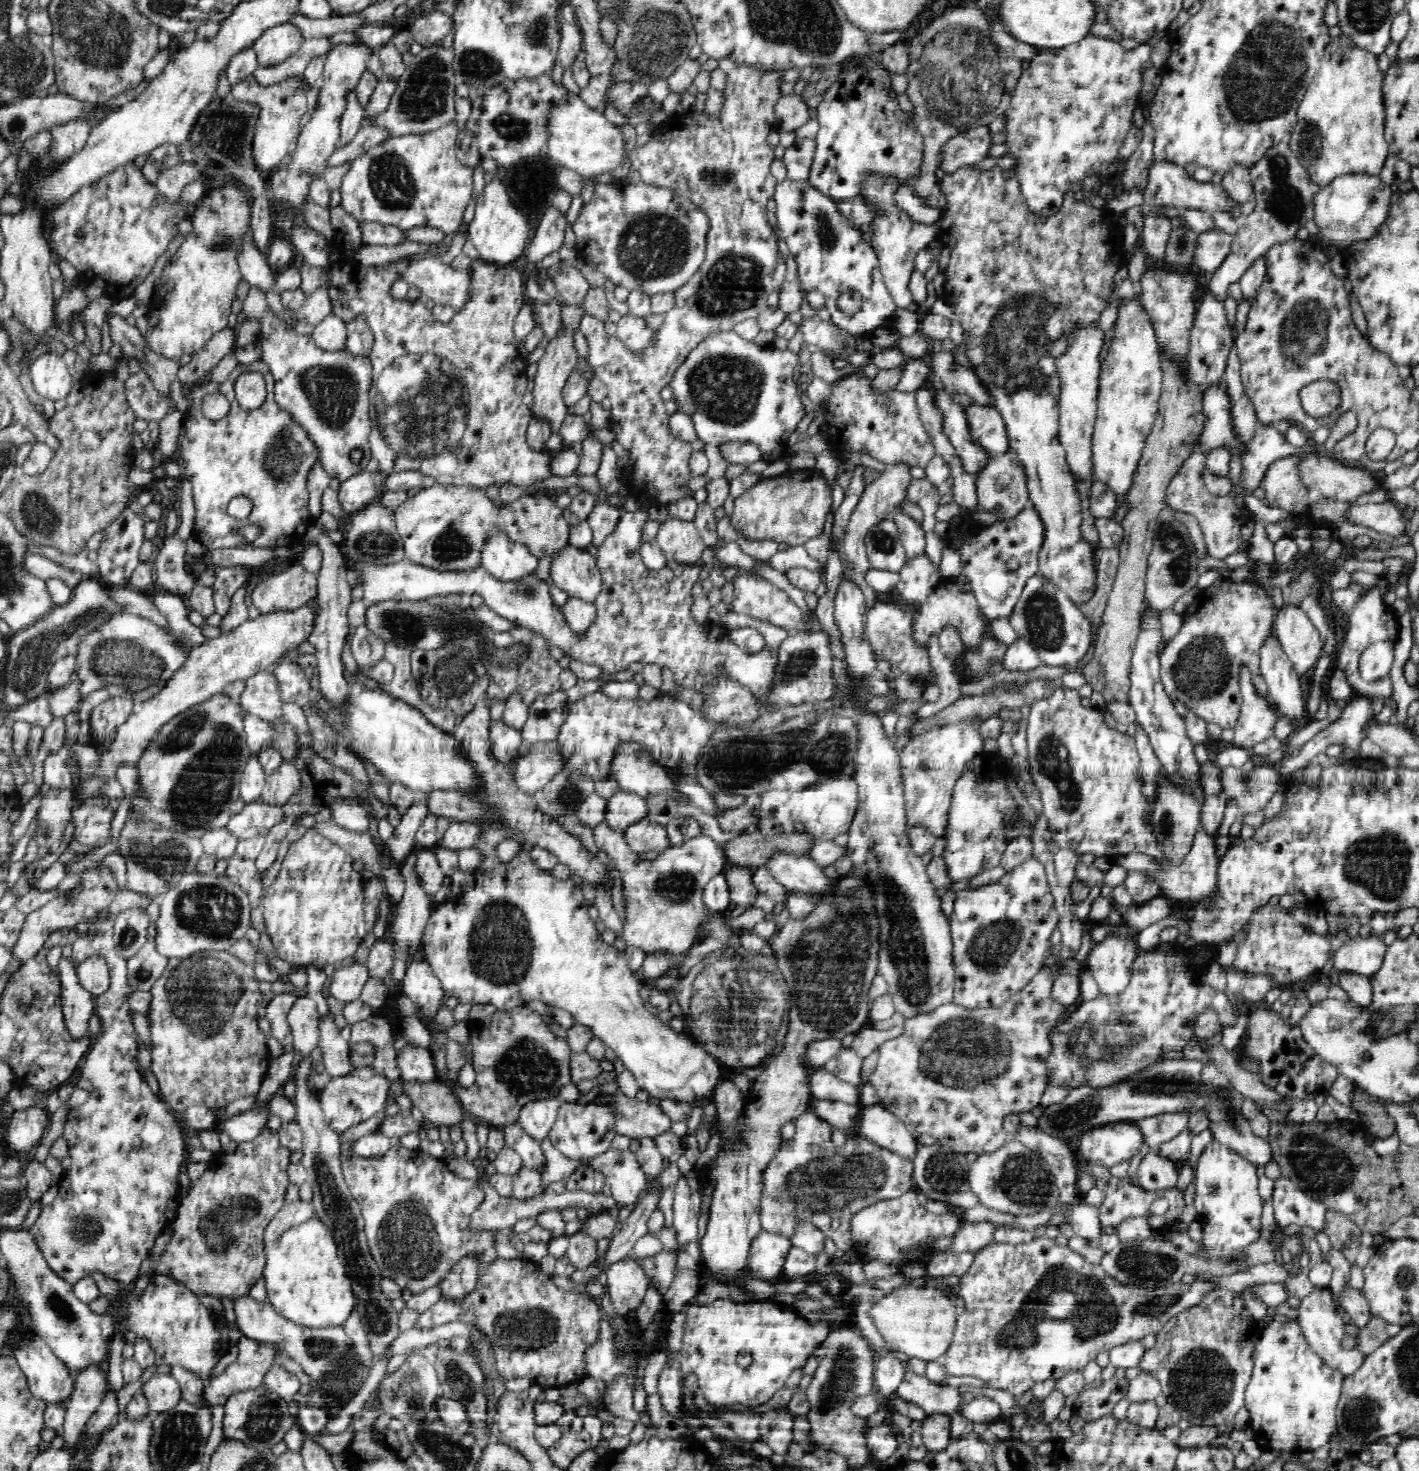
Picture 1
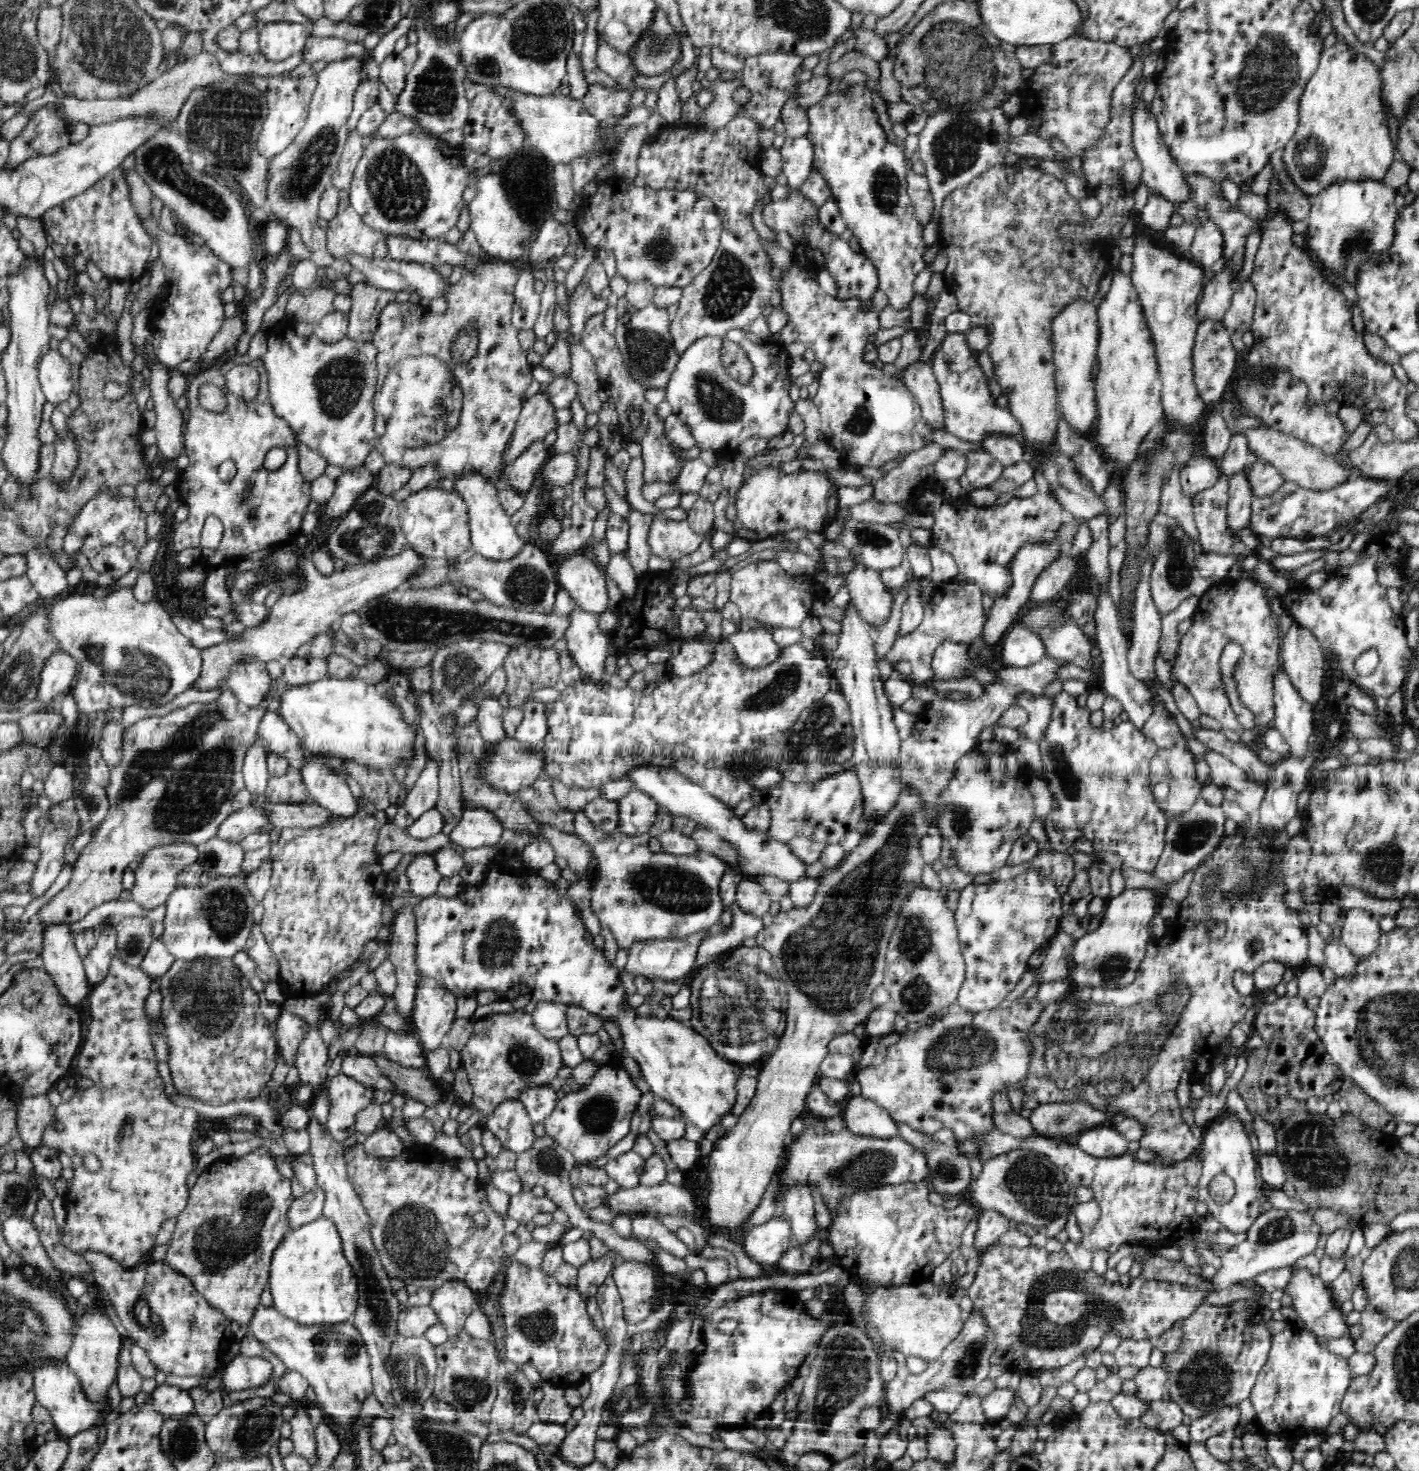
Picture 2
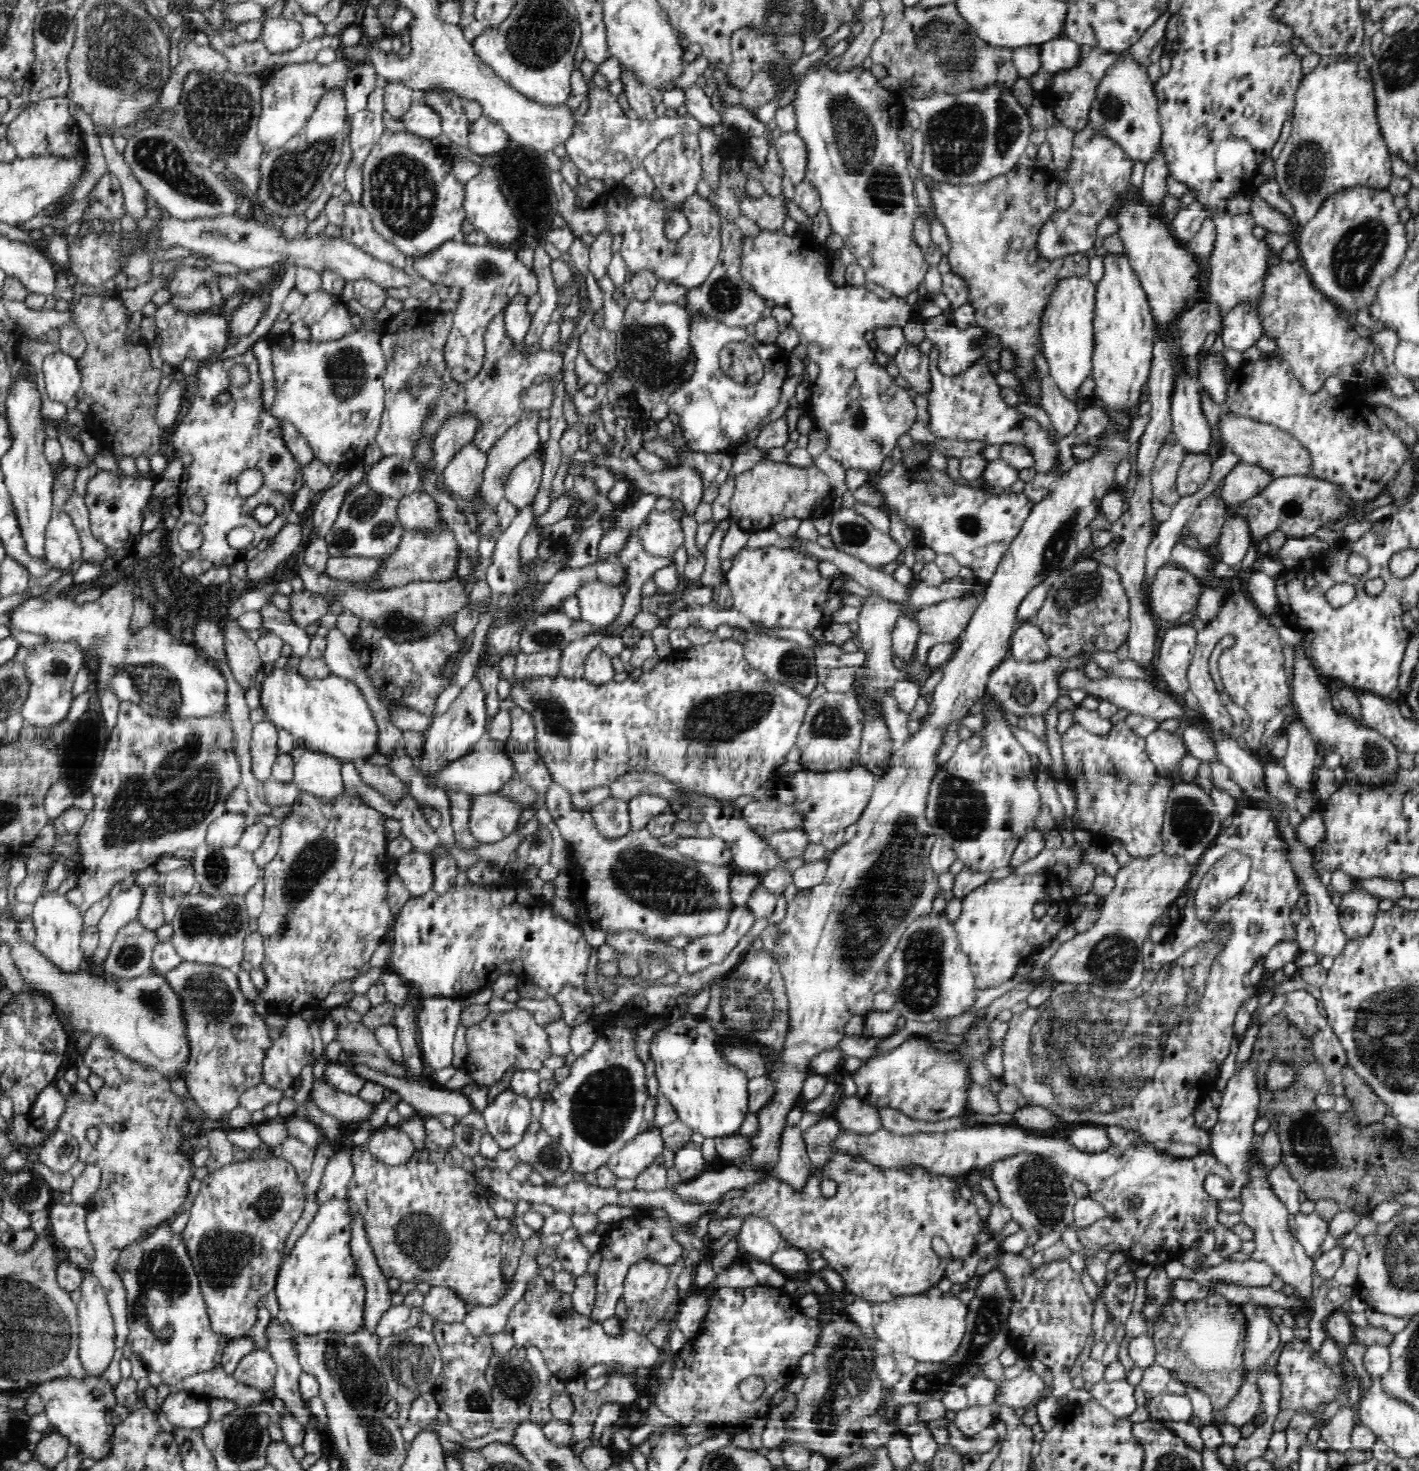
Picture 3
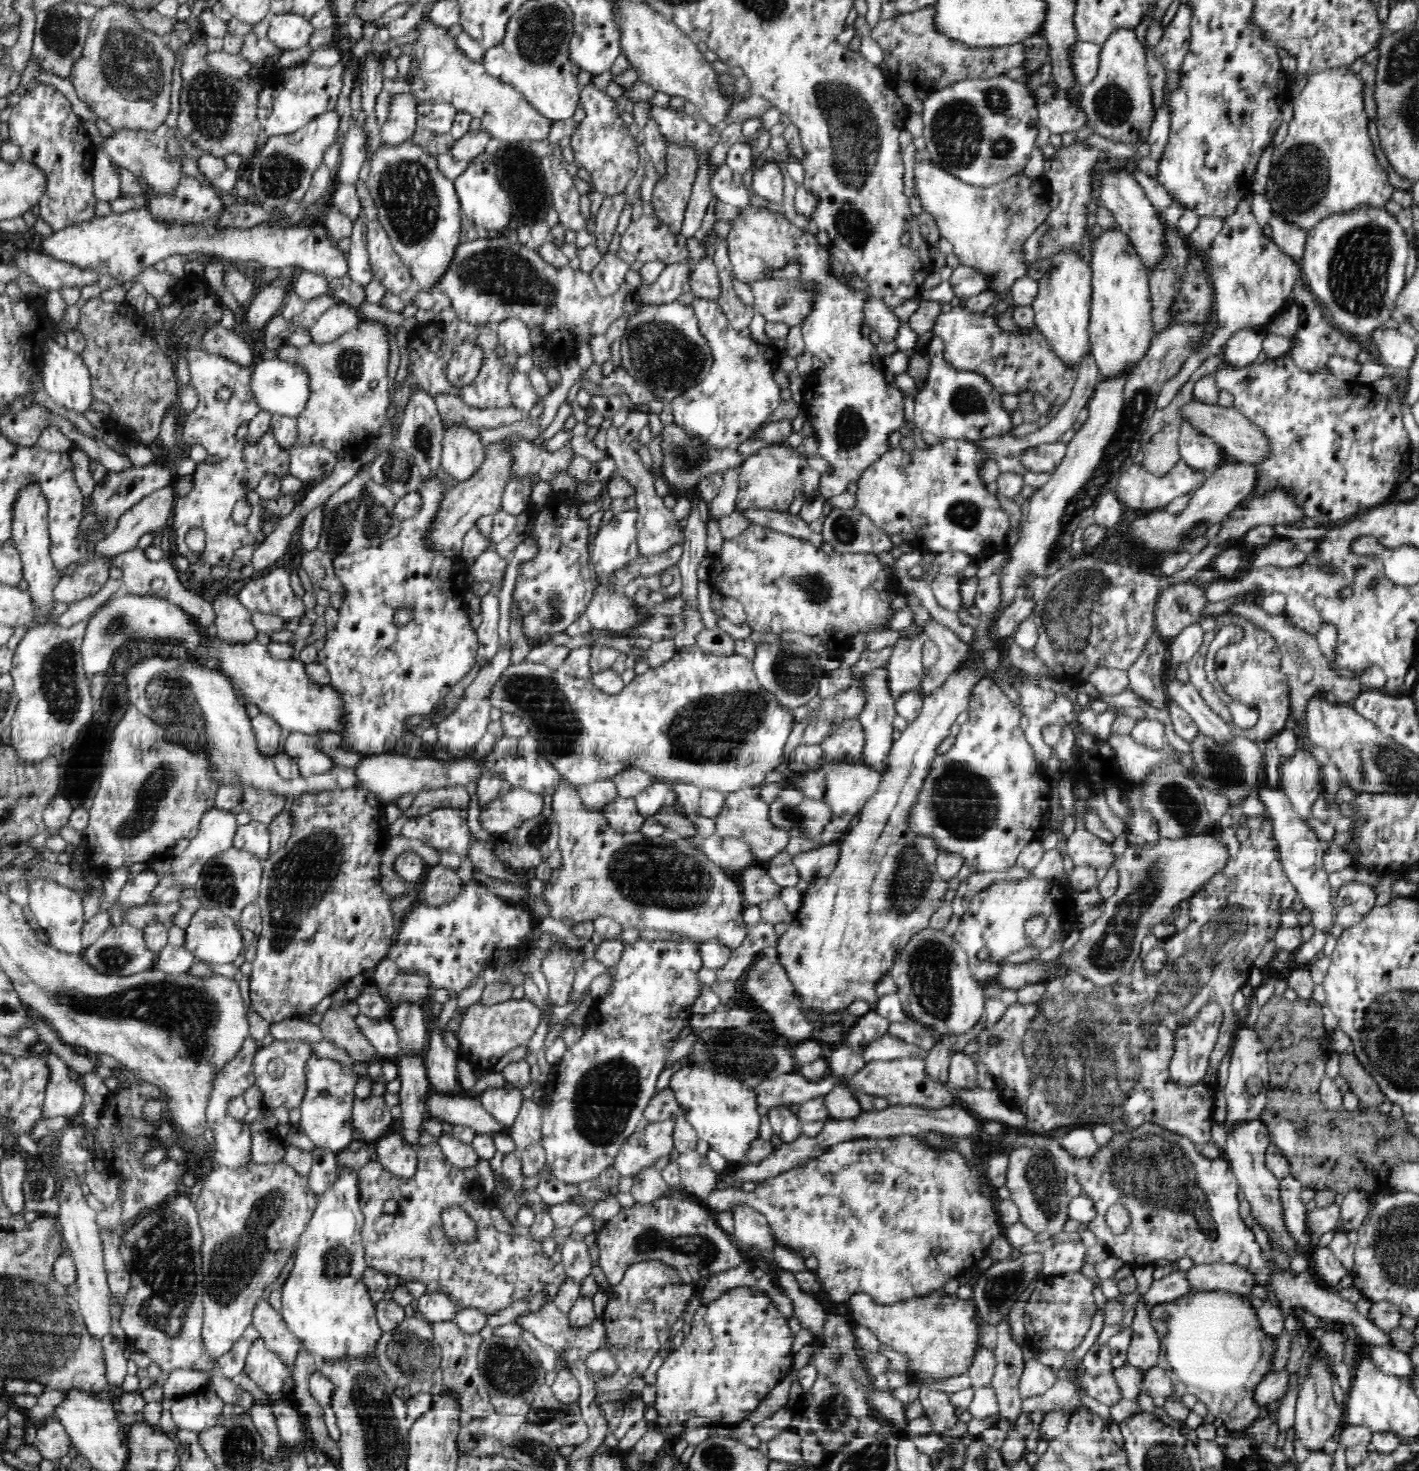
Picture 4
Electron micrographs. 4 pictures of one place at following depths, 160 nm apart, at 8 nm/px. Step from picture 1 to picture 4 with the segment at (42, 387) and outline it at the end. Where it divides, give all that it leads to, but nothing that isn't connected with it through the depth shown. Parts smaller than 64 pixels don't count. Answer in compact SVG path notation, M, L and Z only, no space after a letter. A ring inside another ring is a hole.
M52 338L48 339L45 344L48 346L46 346L43 356L42 380L46 392L54 402L68 410L80 413L89 410L90 403L94 399L92 380L89 368L85 365L83 358L68 347L60 347Z

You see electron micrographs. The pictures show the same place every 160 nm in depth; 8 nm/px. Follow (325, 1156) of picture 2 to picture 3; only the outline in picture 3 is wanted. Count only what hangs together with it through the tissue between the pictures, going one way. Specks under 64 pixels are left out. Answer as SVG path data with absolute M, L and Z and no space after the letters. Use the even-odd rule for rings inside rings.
M350 1204L350 1211L354 1211L354 1224L352 1224L352 1240L350 1247L353 1259L357 1264L357 1273L363 1278L365 1284L365 1318L364 1330L374 1331L378 1326L378 1320L386 1312L392 1302L393 1291L388 1287L388 1279L383 1275L378 1261L367 1242L366 1231L363 1230L362 1215Z

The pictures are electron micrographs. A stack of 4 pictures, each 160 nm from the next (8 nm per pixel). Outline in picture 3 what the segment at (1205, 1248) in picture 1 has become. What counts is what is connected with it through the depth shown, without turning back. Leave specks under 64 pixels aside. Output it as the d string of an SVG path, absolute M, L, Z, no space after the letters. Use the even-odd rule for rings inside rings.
M1252 1059L1244 1066L1240 1074L1234 1074L1232 1080L1227 1082L1226 1088L1222 1092L1222 1100L1219 1106L1218 1122L1209 1131L1210 1144L1208 1152L1211 1153L1217 1162L1226 1165L1229 1172L1233 1173L1234 1182L1231 1187L1226 1186L1225 1182L1217 1179L1215 1175L1206 1176L1205 1190L1212 1198L1218 1200L1236 1200L1241 1198L1243 1192L1243 1160L1250 1149L1251 1141L1254 1138L1254 1122L1258 1120L1258 1111L1261 1104L1261 1095L1258 1089L1258 1072Z

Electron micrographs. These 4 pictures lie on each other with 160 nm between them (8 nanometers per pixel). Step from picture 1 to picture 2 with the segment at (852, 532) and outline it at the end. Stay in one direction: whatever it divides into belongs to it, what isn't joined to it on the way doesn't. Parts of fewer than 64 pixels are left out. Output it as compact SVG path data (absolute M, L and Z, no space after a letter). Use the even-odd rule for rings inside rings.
M930 444L921 450L909 453L896 468L892 468L880 480L874 480L875 502L904 504L912 499L914 488L920 483L920 470L927 465L934 465L946 449ZM854 559L856 566L846 574L845 584L849 588L850 602L860 611L862 619L873 628L886 624L894 600L894 592L882 583L878 571L867 568L860 560Z

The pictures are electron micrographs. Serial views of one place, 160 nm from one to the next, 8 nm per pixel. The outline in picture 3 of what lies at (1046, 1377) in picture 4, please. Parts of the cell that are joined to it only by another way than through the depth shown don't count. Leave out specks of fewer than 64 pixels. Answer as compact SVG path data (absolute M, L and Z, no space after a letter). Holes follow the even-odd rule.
M1028 1367L1019 1376L1002 1382L996 1396L996 1405L1006 1405L1014 1410L1026 1407L1040 1396L1044 1388L1042 1376Z

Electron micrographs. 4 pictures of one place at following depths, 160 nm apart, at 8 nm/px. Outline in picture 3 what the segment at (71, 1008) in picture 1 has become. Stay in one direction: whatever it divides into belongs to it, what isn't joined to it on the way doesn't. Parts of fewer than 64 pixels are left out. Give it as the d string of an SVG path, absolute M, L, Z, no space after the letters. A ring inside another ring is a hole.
M57 891L48 895L39 894L34 902L34 927L36 927L36 941L34 948L45 954L46 958L62 969L78 969L85 961L81 948L81 936L84 932L84 918L81 910L70 902L68 896Z

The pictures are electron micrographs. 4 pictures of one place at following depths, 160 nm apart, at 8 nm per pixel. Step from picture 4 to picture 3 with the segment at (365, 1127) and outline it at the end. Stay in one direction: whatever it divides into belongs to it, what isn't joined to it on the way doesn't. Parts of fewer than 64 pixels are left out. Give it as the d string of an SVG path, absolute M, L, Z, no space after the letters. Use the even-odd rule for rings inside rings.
M325 1057L318 1058L312 1068L315 1081L310 1093L312 1093L317 1107L324 1109L325 1112L332 1113L338 1120L345 1121L348 1124L359 1124L371 1119L370 1115L376 1110L376 1103L367 1103L358 1095L354 1097L346 1094L325 1080L321 1080L323 1068L328 1064L329 1061Z

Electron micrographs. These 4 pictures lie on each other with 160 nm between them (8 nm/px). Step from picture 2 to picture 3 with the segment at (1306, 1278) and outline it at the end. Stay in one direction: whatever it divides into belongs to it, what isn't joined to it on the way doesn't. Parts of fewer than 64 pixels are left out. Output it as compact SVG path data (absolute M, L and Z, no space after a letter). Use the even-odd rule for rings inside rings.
M1248 1158L1248 1182L1244 1184L1243 1192L1241 1195L1241 1202L1243 1209L1241 1211L1241 1221L1252 1228L1254 1233L1254 1244L1256 1248L1254 1252L1251 1253L1250 1258L1268 1263L1274 1271L1276 1271L1277 1276L1279 1276L1288 1286L1294 1288L1294 1293L1299 1294L1299 1298L1305 1300L1305 1302L1310 1302L1312 1300L1312 1276L1314 1276L1314 1261L1305 1253L1305 1248L1297 1241L1297 1237L1293 1235L1292 1229L1289 1228L1289 1212L1285 1207L1285 1203L1280 1200L1273 1190L1273 1182L1268 1179L1268 1168L1256 1164L1256 1160L1252 1158L1252 1170L1249 1170L1249 1158Z

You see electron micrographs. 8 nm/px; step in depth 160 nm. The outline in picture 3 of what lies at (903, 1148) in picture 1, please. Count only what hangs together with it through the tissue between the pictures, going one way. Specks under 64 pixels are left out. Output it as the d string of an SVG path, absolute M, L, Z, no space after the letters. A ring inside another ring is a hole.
M841 1096L832 1116L842 1129L858 1134L872 1134L883 1128L878 1108L858 1096Z

